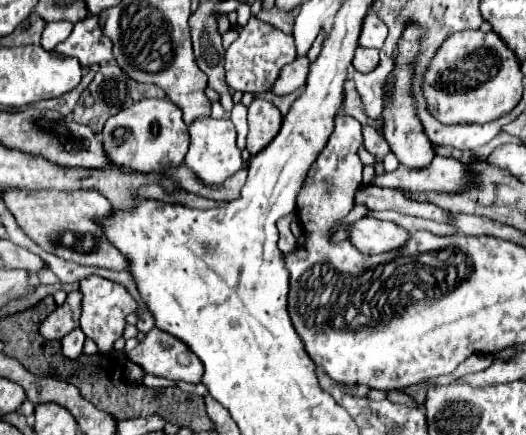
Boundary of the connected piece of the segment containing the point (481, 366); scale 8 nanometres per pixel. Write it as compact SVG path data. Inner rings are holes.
M472 354L472 356L468 356L452 374L442 376L442 378L436 378L436 380L432 380L432 382L436 382L436 384L450 384L450 382L454 382L454 380L460 378L460 376L486 370L490 364L492 364L492 356L490 356L490 354Z

